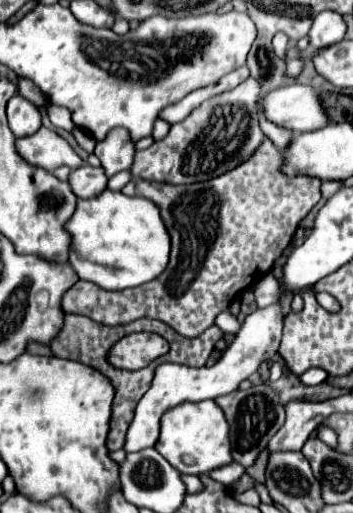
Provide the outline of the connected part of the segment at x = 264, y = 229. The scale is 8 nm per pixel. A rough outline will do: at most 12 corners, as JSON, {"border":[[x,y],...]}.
{"border":[[269,139],[205,183],[133,181],[171,231],[151,283],[77,281],[67,313],[189,339],[291,243],[321,179]]}

